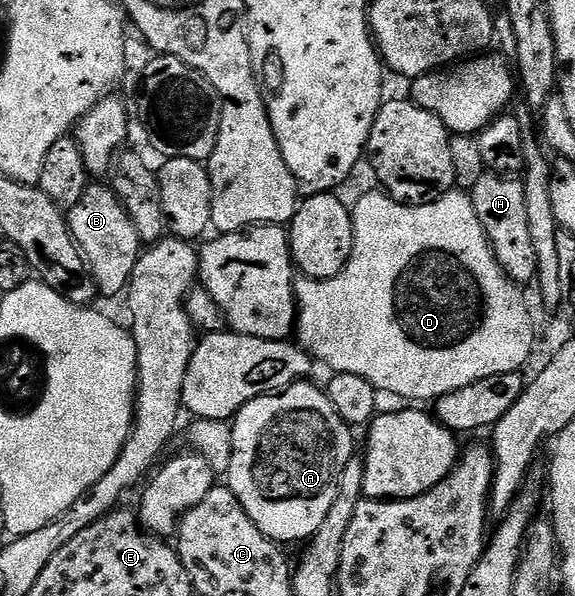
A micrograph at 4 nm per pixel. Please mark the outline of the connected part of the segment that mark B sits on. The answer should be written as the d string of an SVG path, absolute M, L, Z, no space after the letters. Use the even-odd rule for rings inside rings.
M89 184L78 203L67 211L66 217L72 239L84 255L97 291L108 298L115 294L123 295L132 281L132 273L142 253L142 243L138 240L138 232L134 232L134 224L130 224L130 216L120 203L116 191L108 184Z

